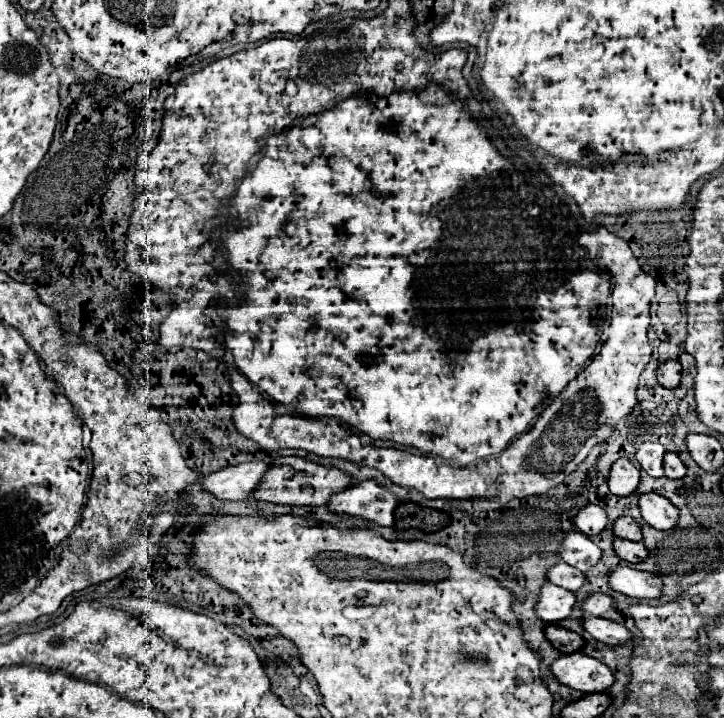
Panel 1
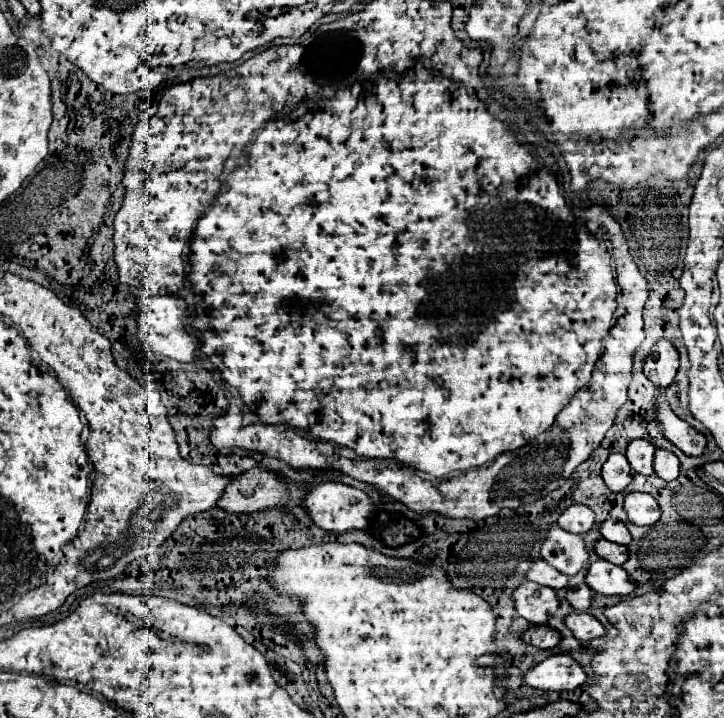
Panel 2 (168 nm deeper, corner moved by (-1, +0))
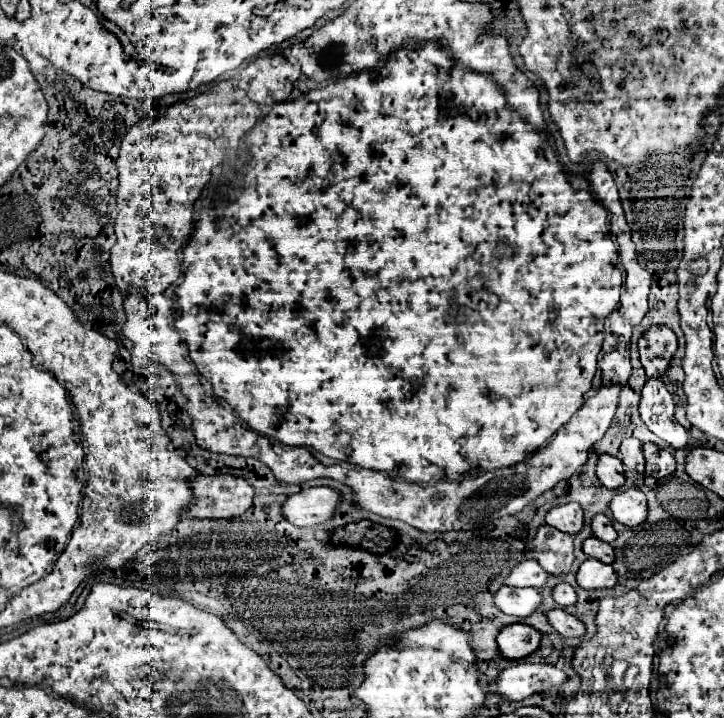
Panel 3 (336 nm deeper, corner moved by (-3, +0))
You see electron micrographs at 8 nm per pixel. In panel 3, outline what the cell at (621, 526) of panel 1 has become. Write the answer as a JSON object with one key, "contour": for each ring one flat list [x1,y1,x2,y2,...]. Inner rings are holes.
{"contour":[[599,514,599,516,595,516,593,518,593,522,591,522,591,528,593,528,593,534,599,538,599,540,603,540,603,542,609,542,609,544,613,544,615,540,617,540,617,530,613,528,613,524,611,524,611,520,605,516,605,514]]}

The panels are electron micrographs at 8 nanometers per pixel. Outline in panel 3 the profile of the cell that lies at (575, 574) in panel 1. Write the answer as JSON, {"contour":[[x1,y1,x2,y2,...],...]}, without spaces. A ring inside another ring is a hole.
{"contour":[[525,560,505,580,507,586,531,586,531,588,543,588,547,584,549,574,539,566,537,560]]}

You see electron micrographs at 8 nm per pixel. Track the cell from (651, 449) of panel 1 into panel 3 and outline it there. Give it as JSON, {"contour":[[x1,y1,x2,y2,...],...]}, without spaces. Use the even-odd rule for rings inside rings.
{"contour":[[627,438,621,444,621,460,627,468,645,472,645,456,643,456,643,442,635,438]]}

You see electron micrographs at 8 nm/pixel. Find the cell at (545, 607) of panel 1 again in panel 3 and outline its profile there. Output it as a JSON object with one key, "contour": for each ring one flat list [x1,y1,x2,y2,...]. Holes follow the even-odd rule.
{"contour":[[501,586,499,592,495,594,495,604,499,606,499,610,519,618,531,616,541,606,541,602,543,602,541,592,535,588]]}

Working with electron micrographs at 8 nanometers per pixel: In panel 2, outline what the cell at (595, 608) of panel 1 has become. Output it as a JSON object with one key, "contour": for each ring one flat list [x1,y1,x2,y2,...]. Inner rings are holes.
{"contour":[[585,582,573,586,571,590,567,590,567,602,577,610,577,612,587,612,591,606,591,596,593,592,589,590,589,586]]}

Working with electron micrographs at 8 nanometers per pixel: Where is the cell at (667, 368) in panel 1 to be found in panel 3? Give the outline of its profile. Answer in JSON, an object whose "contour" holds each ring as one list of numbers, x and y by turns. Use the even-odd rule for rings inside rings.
{"contour":[[651,326,639,338,639,356,649,378,661,378,669,370,675,352,677,338,665,326]]}

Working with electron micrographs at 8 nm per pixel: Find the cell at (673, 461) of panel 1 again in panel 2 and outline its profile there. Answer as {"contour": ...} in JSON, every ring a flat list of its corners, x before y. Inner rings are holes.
{"contour":[[657,448,655,458,653,458,653,470,655,476,661,480,675,480,679,476,679,458,665,448]]}

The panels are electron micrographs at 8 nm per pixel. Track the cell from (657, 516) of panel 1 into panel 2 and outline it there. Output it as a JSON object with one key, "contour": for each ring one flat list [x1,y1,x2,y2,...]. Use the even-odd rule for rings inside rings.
{"contour":[[629,492,625,496,625,512,635,526,653,526,661,516,657,500,645,492]]}

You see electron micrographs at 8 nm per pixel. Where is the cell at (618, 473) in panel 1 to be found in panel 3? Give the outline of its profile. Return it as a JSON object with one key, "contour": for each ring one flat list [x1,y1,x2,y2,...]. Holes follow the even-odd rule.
{"contour":[[611,454,599,456,597,478,609,490,621,488,625,484,625,468,623,468,623,462,617,456,611,456]]}

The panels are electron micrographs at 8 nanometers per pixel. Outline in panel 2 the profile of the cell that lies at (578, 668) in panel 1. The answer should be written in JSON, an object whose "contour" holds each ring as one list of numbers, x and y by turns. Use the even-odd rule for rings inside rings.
{"contour":[[553,654,523,672,523,684,537,690,575,690,585,680,583,668,569,654]]}

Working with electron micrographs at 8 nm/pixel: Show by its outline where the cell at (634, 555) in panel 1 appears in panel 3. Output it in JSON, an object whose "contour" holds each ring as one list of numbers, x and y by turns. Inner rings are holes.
{"contour":[[591,536,583,542,583,552,589,556,589,558,595,558,595,560,601,560,603,564,613,564,615,560,615,550,613,546,609,546,607,542,601,542,599,538]]}

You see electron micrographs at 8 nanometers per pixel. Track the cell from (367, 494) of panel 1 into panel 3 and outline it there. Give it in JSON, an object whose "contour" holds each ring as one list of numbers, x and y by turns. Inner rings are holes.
{"contour":[[329,486,307,488,297,494,291,494,283,504,283,516,301,528,313,528,333,520,335,510,339,508,341,494]]}

